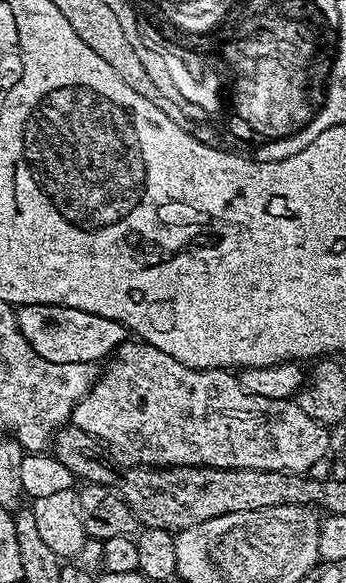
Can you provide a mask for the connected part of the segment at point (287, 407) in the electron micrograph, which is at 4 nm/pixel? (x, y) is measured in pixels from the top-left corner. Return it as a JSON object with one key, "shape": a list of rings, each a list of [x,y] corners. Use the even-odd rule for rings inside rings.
{"shape":[[[126,341],[117,348],[115,354],[108,360],[106,371],[100,372],[99,378],[94,382],[93,387],[75,405],[73,410],[72,426],[83,429],[91,433],[106,448],[118,451],[122,455],[122,460],[128,461],[133,465],[143,467],[214,467],[215,469],[263,469],[264,471],[286,471],[289,475],[304,475],[309,472],[311,465],[315,461],[326,458],[329,451],[330,432],[321,424],[316,423],[293,399],[272,399],[271,397],[259,397],[255,393],[247,393],[241,388],[241,380],[236,374],[230,373],[225,369],[216,371],[196,371],[194,367],[183,365],[175,361],[167,353],[155,349],[150,343],[140,341]]]}

